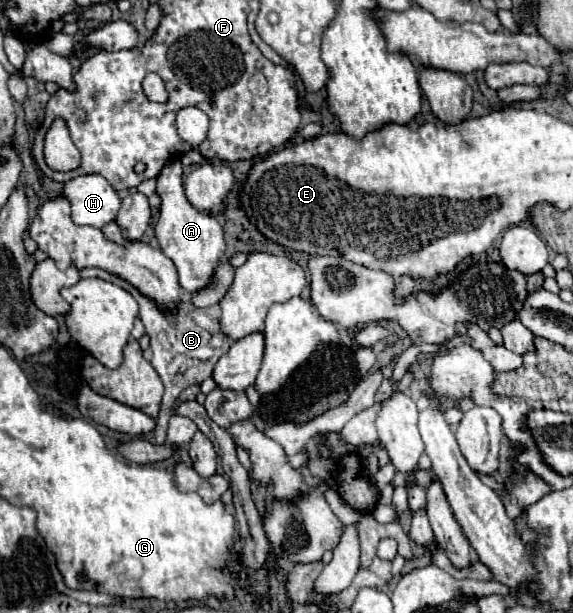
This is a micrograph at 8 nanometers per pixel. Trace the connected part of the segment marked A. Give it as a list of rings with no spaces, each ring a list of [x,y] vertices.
[[[172,159],[164,165],[156,179],[156,193],[160,197],[160,217],[156,223],[156,237],[160,249],[174,261],[178,269],[178,279],[181,287],[194,293],[210,283],[212,261],[218,261],[224,253],[224,231],[220,223],[206,211],[198,211],[186,197],[182,185],[182,165],[178,159]]]

